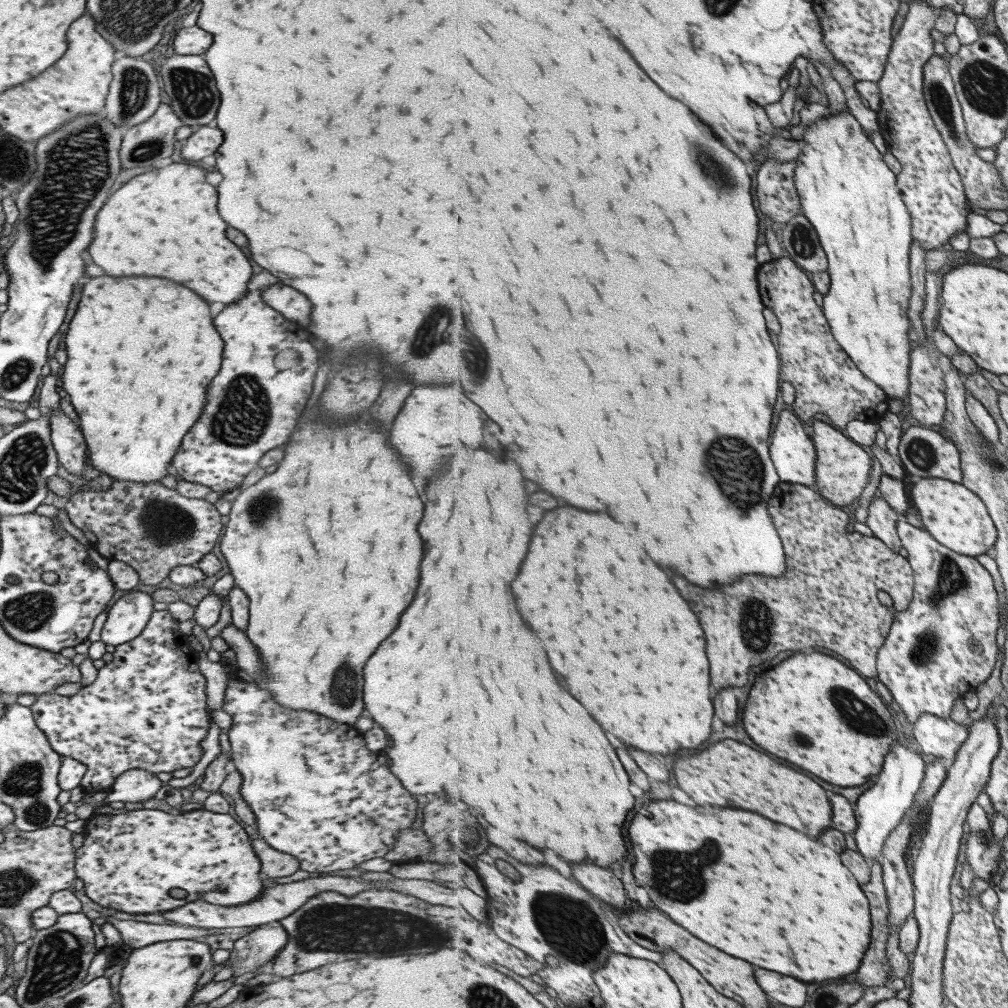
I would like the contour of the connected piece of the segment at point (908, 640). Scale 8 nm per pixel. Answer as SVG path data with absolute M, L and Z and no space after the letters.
M903 519L898 522L898 531L903 548L909 552L907 560L915 571L915 592L909 608L896 614L888 639L879 651L877 680L887 686L908 722L913 725L922 714L927 713L951 718L949 712L953 712L955 700L991 678L999 658L997 630L1001 614L993 576L976 557L962 555L939 544L927 530Z

